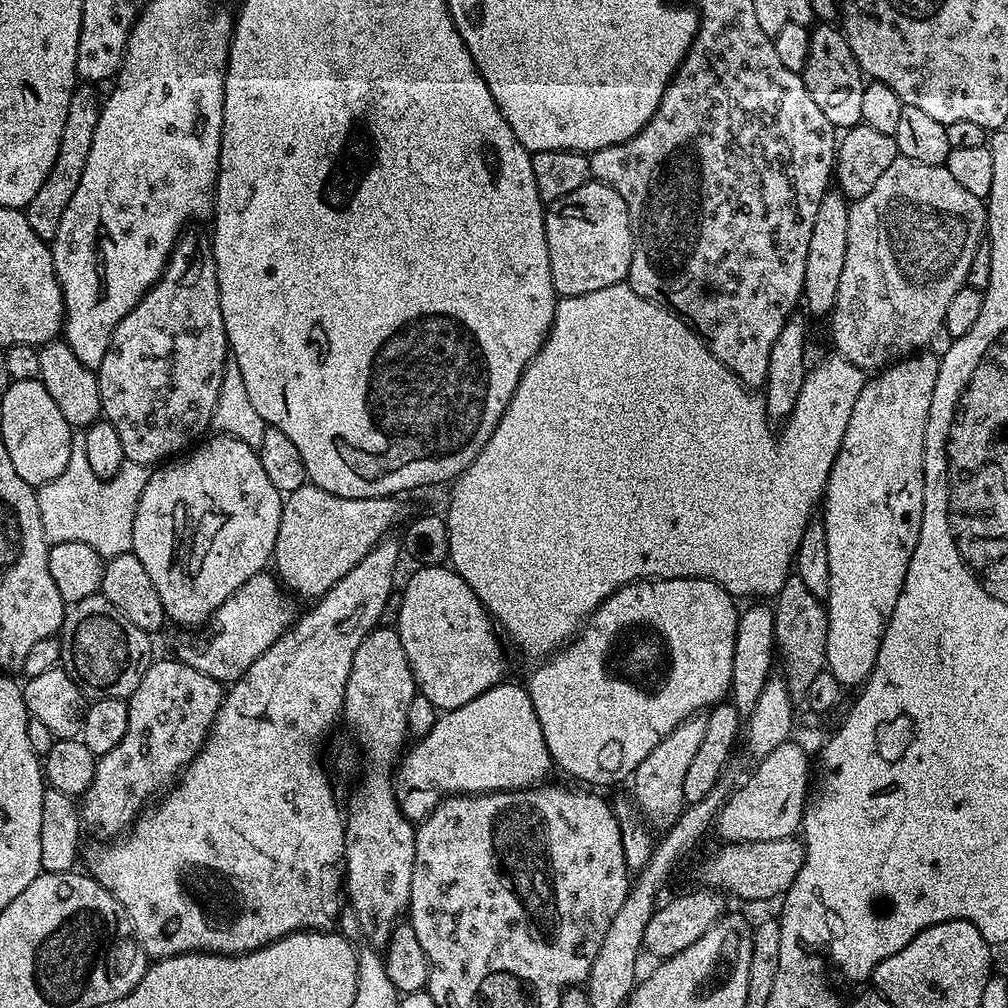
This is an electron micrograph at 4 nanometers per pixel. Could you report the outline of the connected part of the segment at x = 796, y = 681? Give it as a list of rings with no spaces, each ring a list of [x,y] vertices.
[[[796,575],[789,576],[782,590],[774,598],[776,614],[776,647],[778,664],[782,669],[785,684],[793,698],[803,698],[806,690],[818,678],[820,672],[825,671],[828,659],[826,658],[826,634],[828,633],[828,610],[825,601],[820,600],[802,583],[802,578]]]

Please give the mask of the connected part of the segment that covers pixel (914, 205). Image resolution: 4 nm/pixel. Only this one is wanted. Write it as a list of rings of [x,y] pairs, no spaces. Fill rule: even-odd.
[[[899,155],[894,162],[890,162],[890,167],[883,172],[882,178],[878,178],[878,183],[874,185],[874,190],[870,190],[870,194],[851,201],[848,217],[850,226],[846,226],[846,258],[842,262],[842,282],[838,282],[838,298],[830,317],[832,340],[836,343],[835,351],[854,366],[865,370],[883,370],[931,345],[933,338],[943,329],[946,309],[954,299],[954,294],[958,294],[958,290],[967,285],[970,262],[974,262],[974,254],[982,247],[985,239],[986,204],[985,201],[974,198],[974,194],[969,194],[959,182],[954,182],[950,170],[944,165],[926,166],[926,162],[914,162]]]

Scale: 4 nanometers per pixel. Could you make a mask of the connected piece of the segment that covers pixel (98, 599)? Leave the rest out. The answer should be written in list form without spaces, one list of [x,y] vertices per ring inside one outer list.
[[[103,594],[67,605],[58,639],[60,664],[88,698],[127,701],[154,659],[153,637],[138,630]]]

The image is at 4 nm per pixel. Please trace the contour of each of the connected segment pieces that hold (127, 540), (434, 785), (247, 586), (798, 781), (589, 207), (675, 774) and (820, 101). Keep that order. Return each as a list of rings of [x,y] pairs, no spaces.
[[[83,434],[72,437],[70,462],[66,470],[49,484],[39,485],[36,501],[42,514],[42,526],[49,545],[58,542],[86,542],[105,558],[126,554],[132,550],[132,531],[138,498],[148,481],[148,472],[136,466],[119,472],[110,482],[102,481],[86,459],[86,438]]]
[[[501,682],[478,694],[466,706],[437,715],[433,730],[421,736],[407,749],[396,770],[396,799],[409,820],[419,822],[437,807],[445,796],[513,792],[519,788],[535,788],[554,772],[552,755],[542,734],[542,722],[534,714],[534,702],[523,683]]]
[[[265,570],[254,574],[216,612],[210,621],[212,633],[208,636],[208,641],[203,644],[196,640],[193,644],[184,644],[178,652],[179,659],[185,664],[194,666],[194,670],[202,670],[210,678],[214,678],[218,683],[230,686],[257,660],[283,632],[292,627],[298,609],[290,604],[284,596],[285,589],[281,586],[277,577],[271,571]]]
[[[789,738],[758,760],[748,781],[731,793],[714,820],[714,832],[729,844],[770,842],[795,837],[804,822],[804,805],[810,795],[808,756],[795,739]]]
[[[589,179],[566,198],[547,205],[544,225],[550,250],[550,278],[557,297],[594,294],[594,290],[606,290],[606,286],[627,281],[632,261],[632,223],[618,190]]]
[[[694,714],[686,718],[677,728],[670,730],[670,734],[666,734],[666,738],[662,738],[662,742],[658,742],[658,746],[654,746],[650,754],[646,754],[646,758],[642,758],[642,762],[632,773],[631,795],[641,817],[653,829],[667,830],[686,807],[682,785],[686,778],[686,770],[690,767],[690,762],[702,743],[702,737],[706,734],[707,721],[708,717],[704,714]]]
[[[824,22],[811,29],[810,54],[802,75],[806,90],[810,90],[810,98],[814,98],[818,110],[830,118],[837,130],[847,130],[862,121],[862,94],[866,77],[860,71],[843,31],[832,27],[836,26]]]

